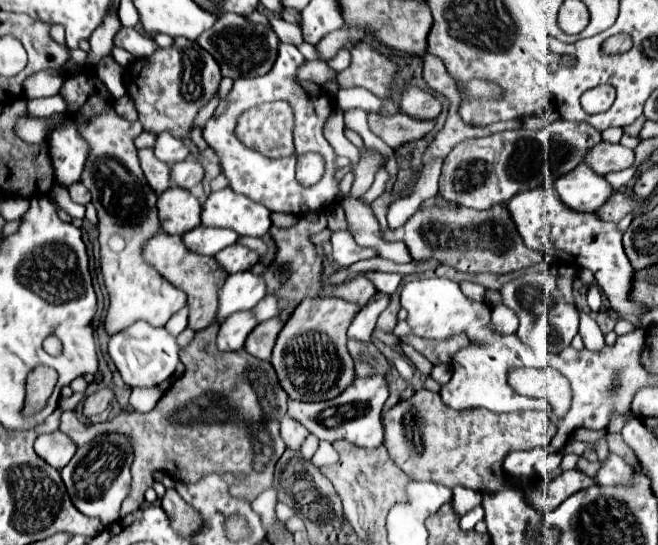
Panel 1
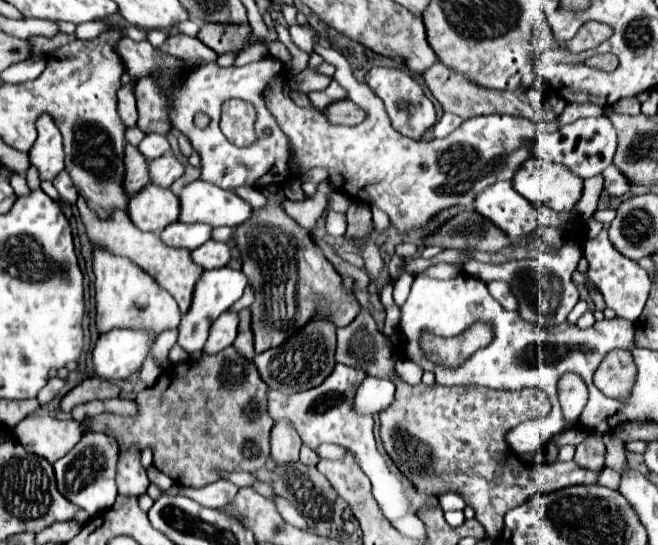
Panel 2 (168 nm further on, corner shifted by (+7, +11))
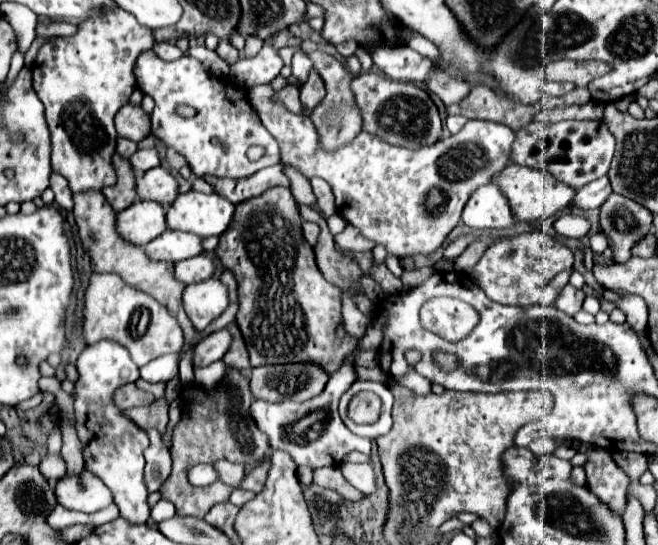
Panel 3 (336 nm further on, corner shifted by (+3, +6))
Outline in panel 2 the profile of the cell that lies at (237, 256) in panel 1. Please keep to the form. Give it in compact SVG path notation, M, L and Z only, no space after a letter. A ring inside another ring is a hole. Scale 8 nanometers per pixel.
M209 240L209 242L205 242L201 248L193 250L193 252L191 252L191 258L193 258L195 264L203 266L205 270L223 268L223 266L227 266L229 260L231 260L231 244Z

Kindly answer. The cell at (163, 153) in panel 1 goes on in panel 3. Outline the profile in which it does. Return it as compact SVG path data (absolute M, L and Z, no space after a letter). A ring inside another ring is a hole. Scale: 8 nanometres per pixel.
M141 149L141 151L133 153L133 157L129 157L129 163L131 163L135 175L141 175L147 169L153 169L159 165L159 155L155 149Z

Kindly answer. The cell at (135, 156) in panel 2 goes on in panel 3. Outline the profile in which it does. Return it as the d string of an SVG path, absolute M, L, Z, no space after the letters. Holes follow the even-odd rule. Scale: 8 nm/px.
M117 153L113 155L113 167L115 167L115 173L117 173L117 185L111 185L109 189L103 189L101 193L105 195L109 205L113 205L113 211L119 213L137 199L135 173L133 173L129 161L119 157Z

